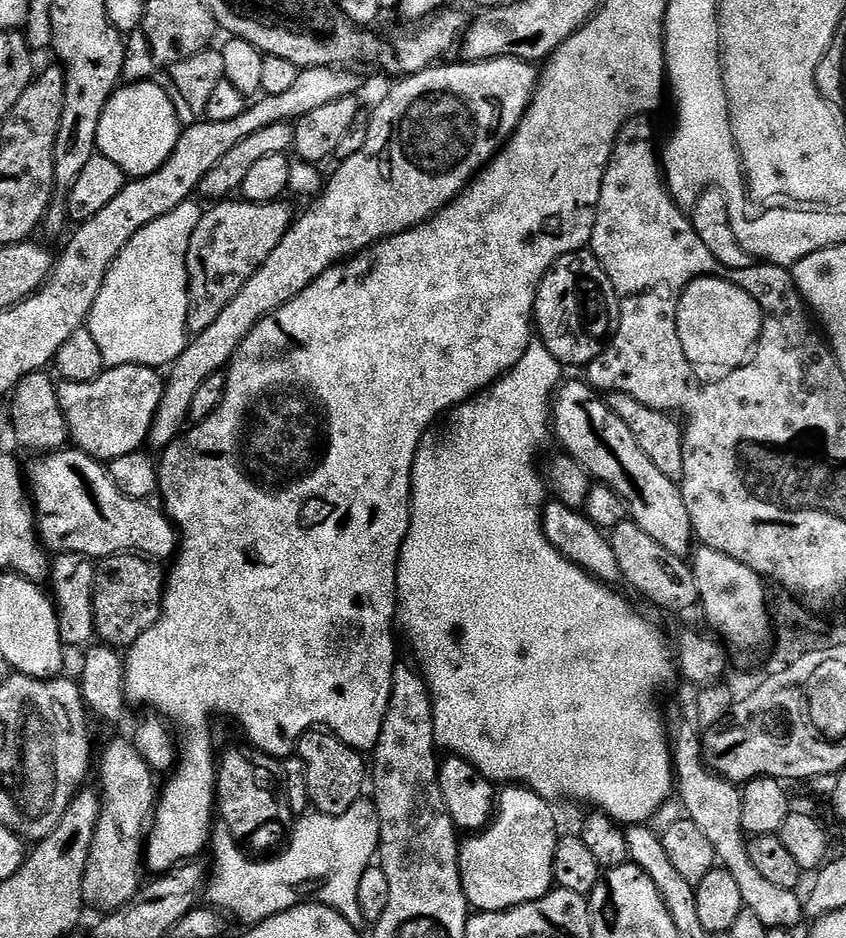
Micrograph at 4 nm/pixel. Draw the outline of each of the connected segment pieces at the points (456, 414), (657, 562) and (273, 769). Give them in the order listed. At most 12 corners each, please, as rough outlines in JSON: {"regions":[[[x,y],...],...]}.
{"regions":[[[544,343],[412,463],[398,624],[493,785],[648,824],[678,664],[544,533]],[[631,518],[611,529],[623,583],[668,612],[695,609],[689,561]],[[258,748],[218,760],[216,808],[237,842],[286,817],[282,764]]]}

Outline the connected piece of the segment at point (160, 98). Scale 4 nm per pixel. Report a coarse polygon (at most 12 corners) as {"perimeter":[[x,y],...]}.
{"perimeter":[[156,82],[117,87],[102,110],[99,155],[135,178],[178,142],[173,97]]}

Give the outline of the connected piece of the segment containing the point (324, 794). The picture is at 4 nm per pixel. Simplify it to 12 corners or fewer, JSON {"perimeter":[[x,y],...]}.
{"perimeter":[[327,730],[305,734],[309,805],[341,816],[366,792],[366,760]]}

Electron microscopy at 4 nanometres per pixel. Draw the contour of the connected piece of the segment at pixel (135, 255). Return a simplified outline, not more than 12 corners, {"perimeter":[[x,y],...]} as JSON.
{"perimeter":[[195,199],[142,226],[86,321],[108,368],[190,339]]}

